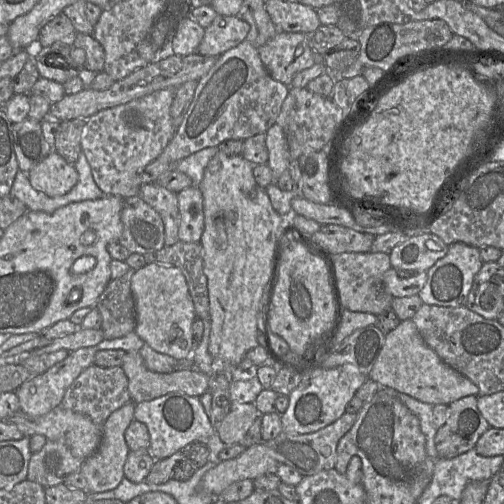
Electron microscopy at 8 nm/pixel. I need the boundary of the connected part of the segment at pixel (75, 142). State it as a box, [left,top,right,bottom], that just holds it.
[54,118,87,165]

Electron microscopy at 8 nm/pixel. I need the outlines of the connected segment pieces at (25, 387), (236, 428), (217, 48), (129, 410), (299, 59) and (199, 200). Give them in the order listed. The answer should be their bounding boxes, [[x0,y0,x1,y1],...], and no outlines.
[[15,348,97,417],[217,403,260,445],[197,14,249,57],[80,401,136,493],[257,33,315,85],[177,186,204,243]]

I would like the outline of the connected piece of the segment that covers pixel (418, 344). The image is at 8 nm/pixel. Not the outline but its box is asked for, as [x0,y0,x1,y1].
[368,319,480,406]

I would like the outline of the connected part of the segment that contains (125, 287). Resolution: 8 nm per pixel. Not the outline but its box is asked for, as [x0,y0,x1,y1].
[94,270,136,340]

